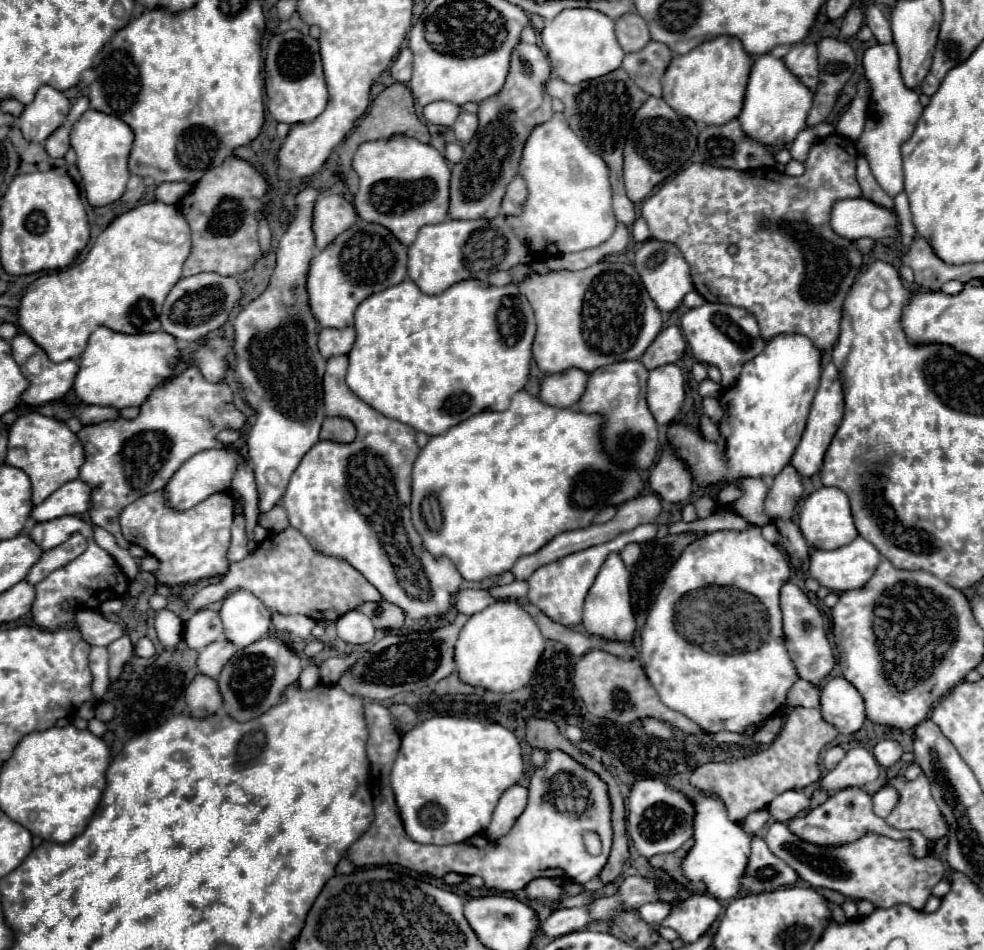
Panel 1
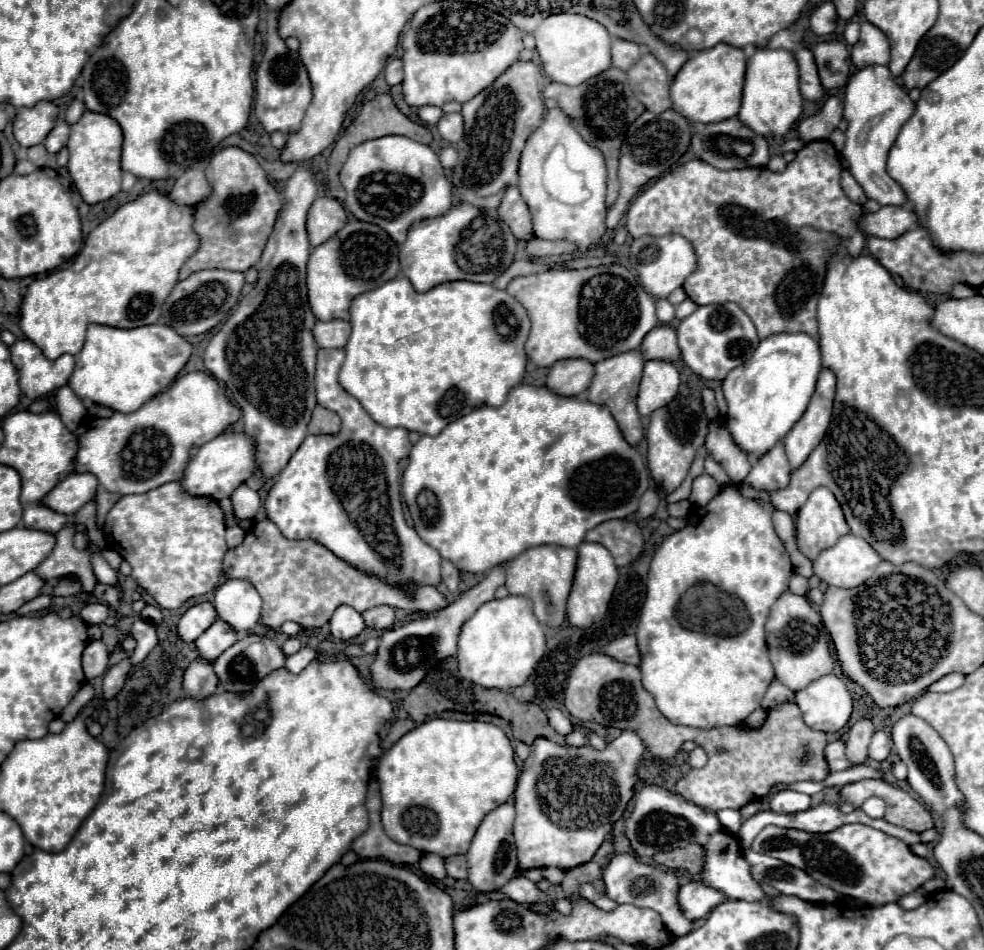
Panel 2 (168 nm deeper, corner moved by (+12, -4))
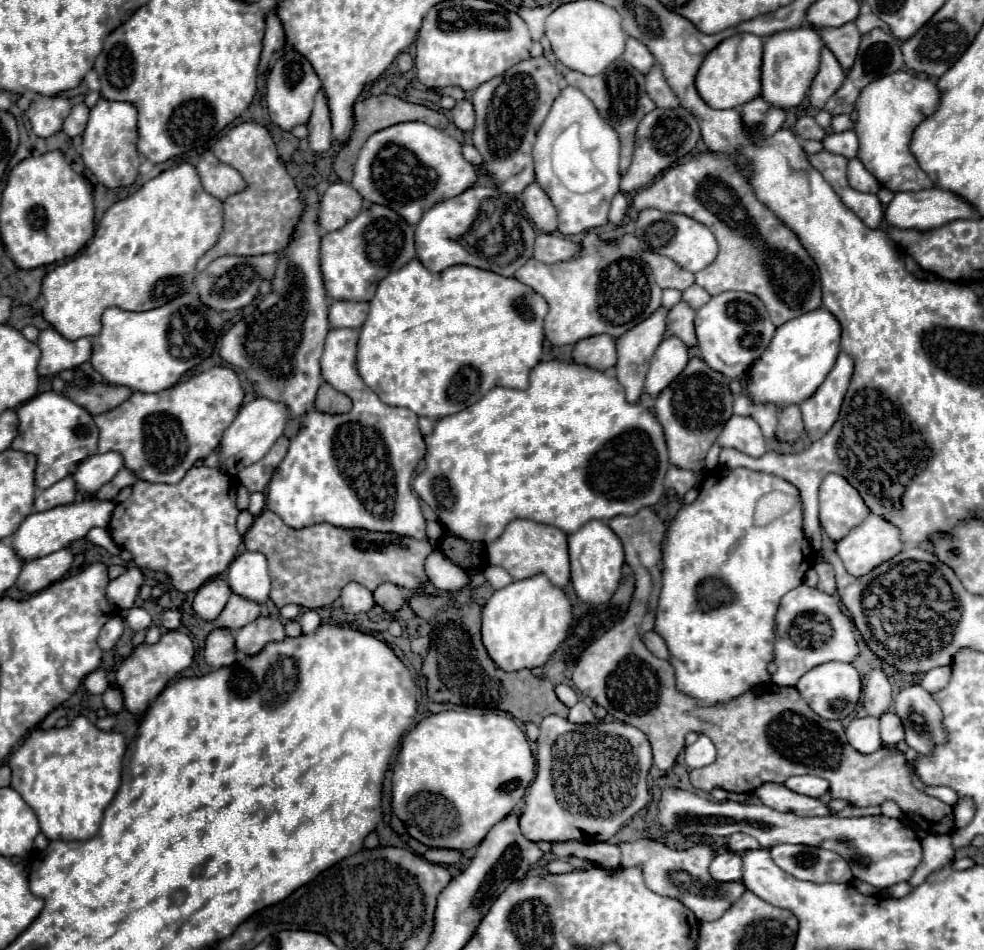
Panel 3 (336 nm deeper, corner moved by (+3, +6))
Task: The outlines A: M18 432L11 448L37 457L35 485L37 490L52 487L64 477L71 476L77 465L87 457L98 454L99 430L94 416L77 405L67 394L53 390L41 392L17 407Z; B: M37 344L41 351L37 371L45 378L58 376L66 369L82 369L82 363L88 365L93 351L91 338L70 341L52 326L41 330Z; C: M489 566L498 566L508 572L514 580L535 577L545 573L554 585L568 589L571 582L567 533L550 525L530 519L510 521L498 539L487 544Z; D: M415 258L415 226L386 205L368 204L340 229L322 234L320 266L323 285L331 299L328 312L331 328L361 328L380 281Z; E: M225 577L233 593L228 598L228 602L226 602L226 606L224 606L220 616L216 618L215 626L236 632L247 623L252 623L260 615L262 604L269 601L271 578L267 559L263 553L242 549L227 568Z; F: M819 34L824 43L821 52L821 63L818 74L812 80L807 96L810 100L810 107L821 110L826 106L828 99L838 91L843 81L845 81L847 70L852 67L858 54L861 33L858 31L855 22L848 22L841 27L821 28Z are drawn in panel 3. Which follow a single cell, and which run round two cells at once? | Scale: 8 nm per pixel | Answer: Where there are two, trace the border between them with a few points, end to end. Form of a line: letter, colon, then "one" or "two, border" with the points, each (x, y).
A: one
B: one
C: one
D: two, border (331, 300), (346, 299), (368, 302)
E: two, border (233, 593), (236, 592), (245, 598), (256, 600), (261, 604)
F: two, border (824, 46), (835, 58), (846, 70)

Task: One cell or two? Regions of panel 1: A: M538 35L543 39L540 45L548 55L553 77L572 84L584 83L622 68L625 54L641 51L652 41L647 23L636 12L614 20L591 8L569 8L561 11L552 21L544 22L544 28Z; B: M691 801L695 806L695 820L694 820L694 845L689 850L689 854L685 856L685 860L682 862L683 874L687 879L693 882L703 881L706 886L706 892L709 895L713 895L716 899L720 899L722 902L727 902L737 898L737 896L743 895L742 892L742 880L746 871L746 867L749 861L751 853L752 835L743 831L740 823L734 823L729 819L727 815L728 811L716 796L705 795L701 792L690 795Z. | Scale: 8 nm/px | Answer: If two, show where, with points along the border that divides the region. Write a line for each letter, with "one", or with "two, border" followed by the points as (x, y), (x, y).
A: two, border (615, 20), (614, 32), (616, 40), (626, 53)
B: one

